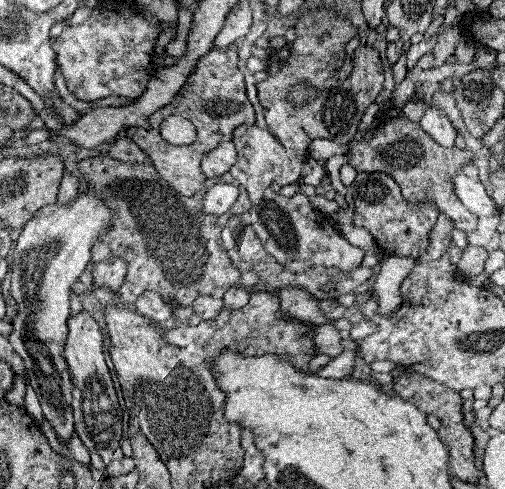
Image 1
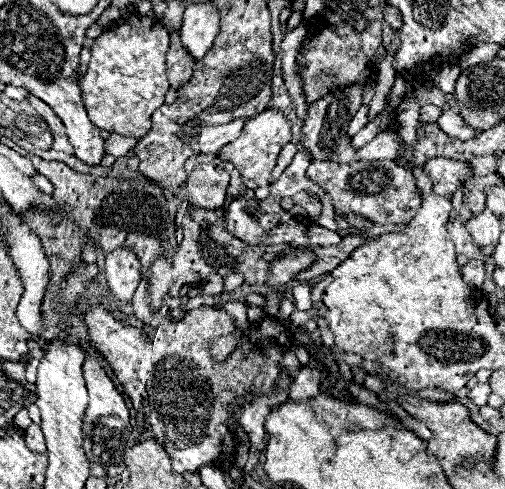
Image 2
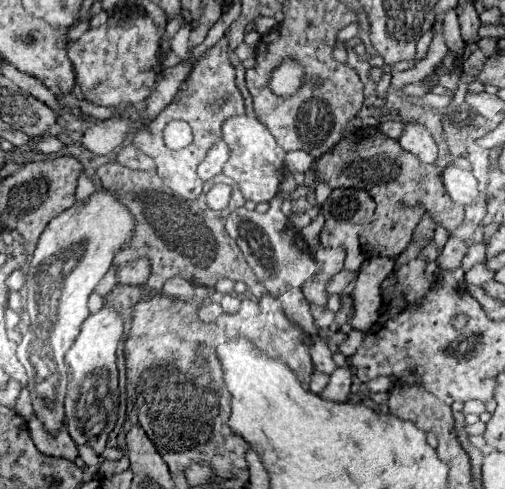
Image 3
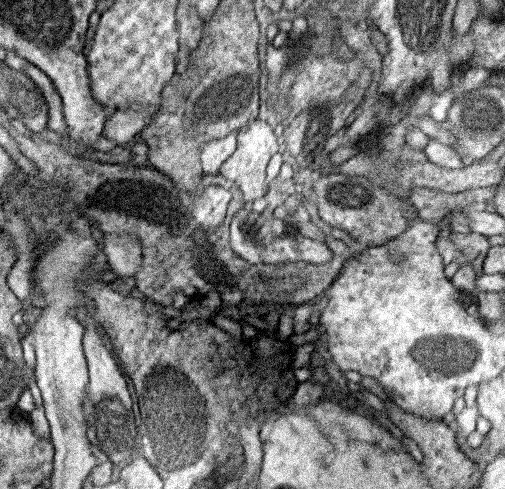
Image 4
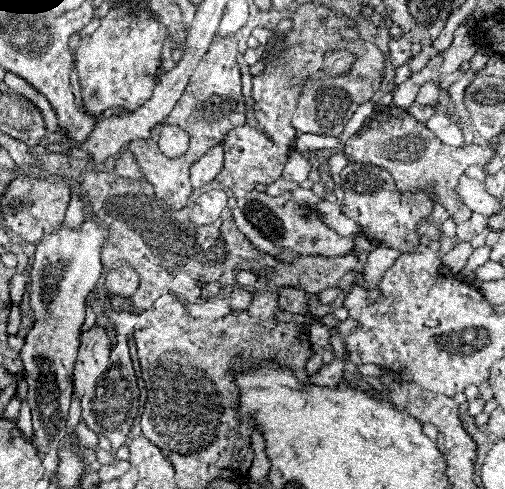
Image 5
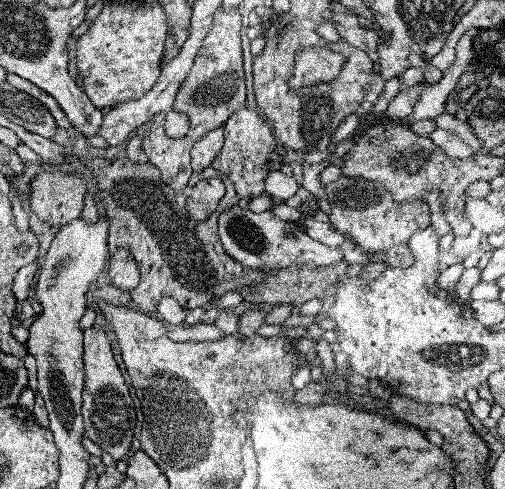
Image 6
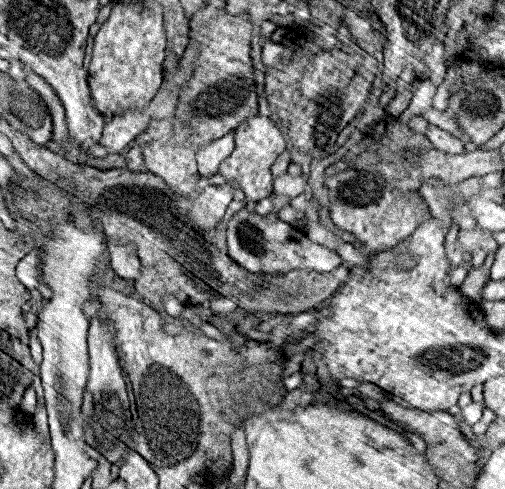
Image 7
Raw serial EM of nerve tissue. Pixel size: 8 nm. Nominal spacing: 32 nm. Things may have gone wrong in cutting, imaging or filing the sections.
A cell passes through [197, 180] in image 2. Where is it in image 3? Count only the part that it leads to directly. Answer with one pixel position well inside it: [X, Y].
[217, 200]

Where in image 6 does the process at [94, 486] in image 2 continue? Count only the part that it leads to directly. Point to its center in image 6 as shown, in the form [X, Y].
[113, 478]

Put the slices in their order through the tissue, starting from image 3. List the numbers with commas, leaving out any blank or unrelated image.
3, 1, 5, 6, 7, 4, 2

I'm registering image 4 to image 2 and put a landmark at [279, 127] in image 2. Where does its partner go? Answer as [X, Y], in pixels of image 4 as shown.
[268, 138]

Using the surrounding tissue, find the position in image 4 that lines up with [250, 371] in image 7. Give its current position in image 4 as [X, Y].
[261, 364]

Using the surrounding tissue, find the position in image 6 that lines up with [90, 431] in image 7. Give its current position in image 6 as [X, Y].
[93, 429]

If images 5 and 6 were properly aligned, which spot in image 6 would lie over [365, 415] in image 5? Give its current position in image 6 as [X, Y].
[358, 428]

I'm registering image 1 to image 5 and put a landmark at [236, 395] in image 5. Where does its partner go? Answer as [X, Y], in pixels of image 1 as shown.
[227, 395]

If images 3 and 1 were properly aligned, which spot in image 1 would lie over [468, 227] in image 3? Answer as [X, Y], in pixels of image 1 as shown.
[486, 234]

